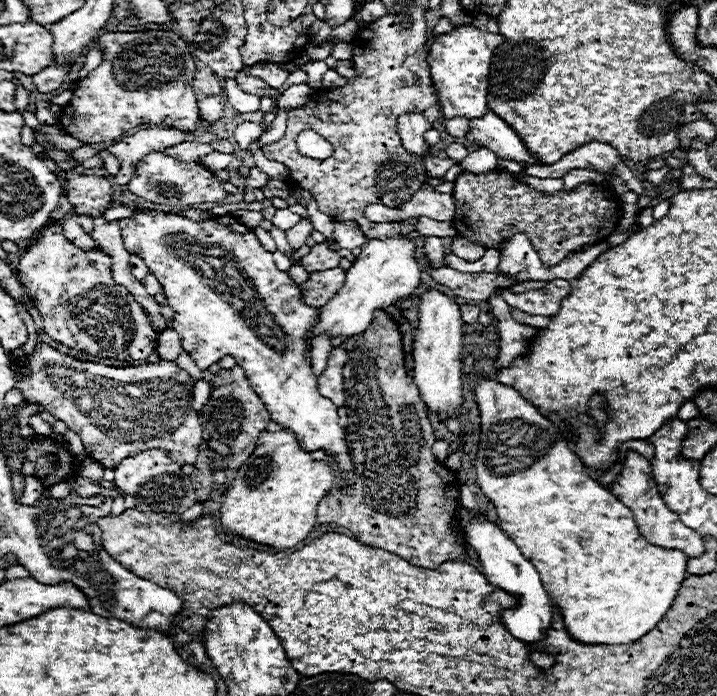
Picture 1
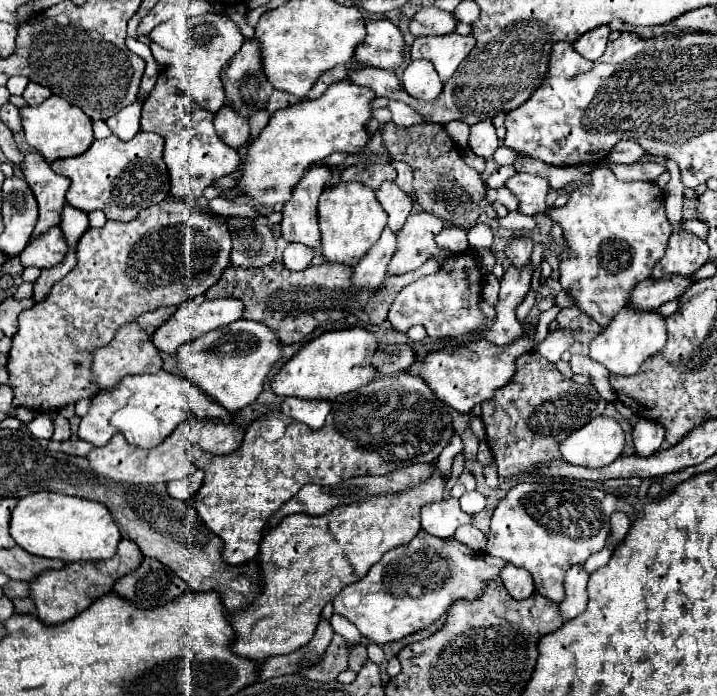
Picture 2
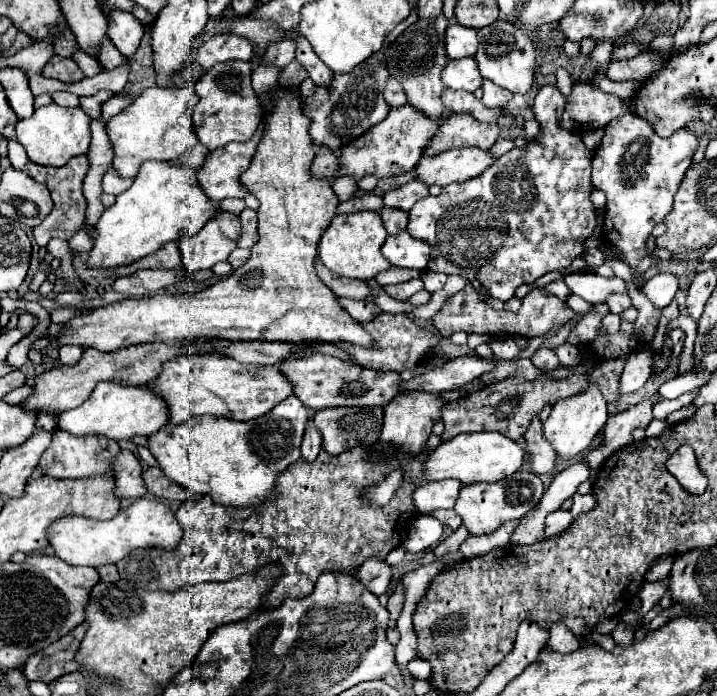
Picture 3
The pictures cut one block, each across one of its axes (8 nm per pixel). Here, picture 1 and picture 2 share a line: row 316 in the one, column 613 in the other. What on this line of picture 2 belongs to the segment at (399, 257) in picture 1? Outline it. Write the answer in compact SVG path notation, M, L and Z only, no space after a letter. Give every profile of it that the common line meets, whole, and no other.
M624 306L606 326L606 330L590 342L590 358L606 366L610 372L630 376L638 372L646 358L654 356L654 352L660 352L666 346L666 340L666 322L658 310L636 310L632 306Z

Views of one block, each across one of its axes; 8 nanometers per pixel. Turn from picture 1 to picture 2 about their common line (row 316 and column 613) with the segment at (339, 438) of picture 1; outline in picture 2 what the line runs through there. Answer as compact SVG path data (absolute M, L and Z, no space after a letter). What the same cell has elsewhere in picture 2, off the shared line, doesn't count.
M598 164L588 174L588 182L580 184L566 206L548 208L548 218L554 220L564 234L568 252L560 254L560 284L572 296L574 306L578 306L586 316L590 316L600 326L608 326L618 310L628 304L634 286L650 278L654 264L666 252L668 238L672 234L670 220L664 212L664 192L654 182L618 180L608 164Z

